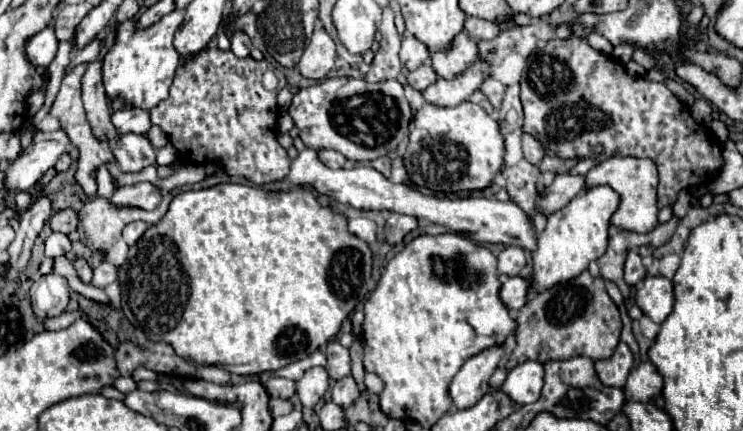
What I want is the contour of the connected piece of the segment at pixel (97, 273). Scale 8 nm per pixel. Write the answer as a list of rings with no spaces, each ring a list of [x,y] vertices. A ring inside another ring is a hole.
[[[104,261],[104,263],[100,263],[98,267],[94,267],[94,277],[92,277],[92,285],[94,287],[106,287],[106,285],[110,285],[112,281],[116,281],[116,275],[118,273],[118,269],[114,267],[114,265],[110,265],[108,261]]]

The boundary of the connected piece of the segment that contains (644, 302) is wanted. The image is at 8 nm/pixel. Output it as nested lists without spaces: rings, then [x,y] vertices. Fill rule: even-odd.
[[[646,275],[636,285],[636,305],[654,323],[662,323],[674,307],[672,281],[666,279],[666,277],[660,277],[660,275],[658,277]]]

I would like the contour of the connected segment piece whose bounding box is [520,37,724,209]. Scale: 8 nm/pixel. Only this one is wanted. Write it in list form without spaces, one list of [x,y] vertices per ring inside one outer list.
[[[584,37],[552,39],[542,49],[528,57],[528,67],[520,79],[520,99],[524,107],[524,131],[534,135],[546,155],[562,159],[596,159],[604,161],[614,155],[622,157],[648,157],[658,167],[658,207],[668,207],[676,203],[682,189],[708,185],[716,173],[724,167],[722,149],[718,149],[712,133],[704,125],[696,123],[684,103],[664,85],[648,81],[646,77],[630,77],[622,63],[614,63],[608,55],[592,49]]]

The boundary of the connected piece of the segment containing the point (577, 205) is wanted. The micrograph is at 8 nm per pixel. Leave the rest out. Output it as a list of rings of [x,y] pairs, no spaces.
[[[602,185],[576,195],[564,209],[548,217],[546,229],[538,235],[536,249],[532,251],[534,273],[530,277],[530,297],[534,297],[540,289],[550,289],[554,285],[570,281],[572,277],[578,277],[584,269],[588,269],[590,261],[604,255],[604,249],[608,245],[610,217],[618,205],[620,197]]]

